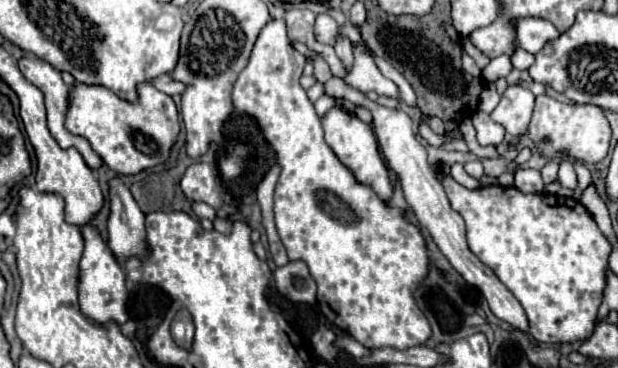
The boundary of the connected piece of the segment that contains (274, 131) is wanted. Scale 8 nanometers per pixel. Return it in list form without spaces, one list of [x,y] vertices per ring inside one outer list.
[[[271,18],[261,30],[249,64],[239,74],[233,88],[235,108],[239,112],[251,114],[259,122],[263,136],[275,150],[277,162],[281,164],[273,208],[277,234],[287,250],[289,260],[303,260],[309,264],[309,272],[317,282],[317,304],[325,318],[337,328],[345,330],[371,350],[407,350],[411,346],[423,346],[431,338],[431,326],[415,304],[415,290],[429,274],[425,238],[421,230],[407,220],[405,210],[389,206],[373,192],[373,188],[361,184],[323,140],[321,118],[299,84],[303,64],[305,56],[293,48],[293,42],[287,36],[285,20]]]

